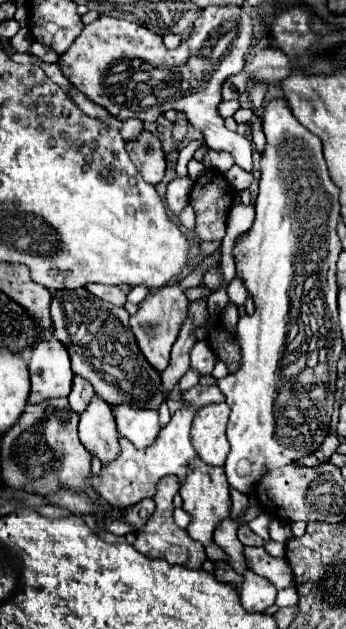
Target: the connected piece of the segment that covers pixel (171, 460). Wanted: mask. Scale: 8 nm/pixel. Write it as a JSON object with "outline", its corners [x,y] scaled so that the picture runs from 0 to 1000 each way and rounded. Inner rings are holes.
{"outline":[[[526,645],[491,668],[491,674],[480,680],[468,680],[462,693],[445,703],[445,715],[399,715],[382,709],[382,703],[370,703],[364,696],[347,696],[347,709],[353,719],[347,725],[295,741],[295,757],[260,757],[266,776],[289,785],[289,792],[301,792],[318,804],[335,808],[370,808],[399,801],[416,792],[445,792],[451,785],[451,773],[462,766],[462,760],[474,757],[509,757],[520,763],[520,769],[532,769],[538,760],[538,744],[555,734],[555,728],[566,725],[555,703],[549,703],[549,674],[566,661],[566,649],[561,645]]]}

